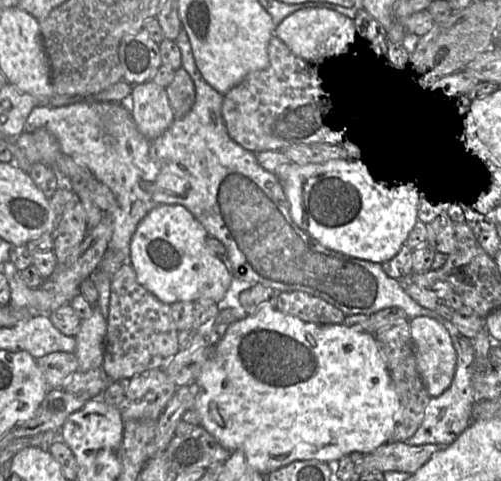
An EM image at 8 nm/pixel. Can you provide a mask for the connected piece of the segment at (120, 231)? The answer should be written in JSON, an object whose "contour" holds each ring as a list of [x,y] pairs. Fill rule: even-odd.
{"contour":[[[183,27],[174,41],[181,51],[181,67],[188,72],[194,82],[196,98],[189,113],[182,118],[175,119],[158,138],[144,137],[138,131],[132,115],[127,122],[108,121],[106,134],[105,111],[112,103],[91,101],[59,107],[37,105],[27,118],[26,131],[32,132],[38,128],[48,130],[59,142],[62,153],[70,156],[76,163],[87,167],[98,181],[112,191],[116,199],[116,210],[109,214],[114,222],[109,249],[123,253],[126,263],[129,263],[131,239],[141,220],[159,205],[179,204],[194,215],[210,236],[224,244],[232,275],[250,283],[251,287],[259,283],[277,291],[303,291],[334,305],[346,316],[372,315],[386,308],[398,307],[406,312],[410,320],[418,316],[437,319],[448,330],[456,351],[454,377],[445,392],[430,398],[421,425],[406,442],[409,445],[450,445],[471,423],[471,410],[475,402],[472,385],[474,349],[471,340],[464,337],[451,321],[444,319],[436,311],[420,306],[406,292],[401,280],[385,273],[382,264],[330,250],[293,222],[287,198],[276,174],[265,170],[258,163],[254,152],[243,148],[230,137],[222,117],[224,95],[205,81],[196,65],[190,40]]]}

